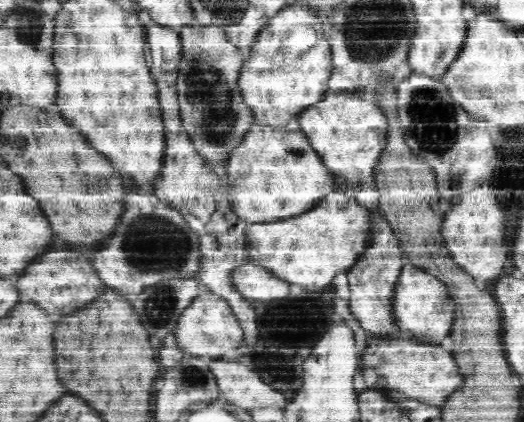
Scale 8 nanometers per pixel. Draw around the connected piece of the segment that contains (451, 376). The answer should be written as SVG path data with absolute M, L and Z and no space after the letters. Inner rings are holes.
M414 337L401 340L383 340L376 338L367 349L361 354L359 364L363 369L374 368L376 373L385 375L387 384L384 390L393 393L400 398L420 399L424 403L443 406L448 401L448 397L456 394L465 385L465 376L460 372L460 365L455 353L446 351L441 347L440 342L421 341Z

